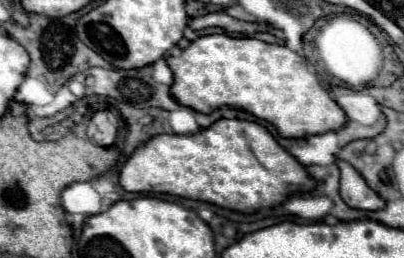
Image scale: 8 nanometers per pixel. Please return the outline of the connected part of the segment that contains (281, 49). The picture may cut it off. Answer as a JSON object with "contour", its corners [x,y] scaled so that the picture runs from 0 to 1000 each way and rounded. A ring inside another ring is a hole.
{"contour":[[[520,132],[520,140],[495,140],[495,147],[485,147],[480,163],[470,163],[465,186],[450,194],[446,217],[421,217],[421,225],[411,225],[411,240],[416,240],[416,256],[421,256],[426,287],[431,287],[431,326],[421,333],[426,372],[431,372],[450,411],[465,411],[465,419],[475,419],[475,426],[485,426],[485,434],[520,442],[520,434],[530,434],[530,426],[545,419],[545,411],[594,419],[594,426],[609,426],[609,434],[619,434],[624,450],[634,450],[634,457],[644,457],[644,465],[668,473],[668,481],[683,496],[683,512],[688,512],[693,527],[703,527],[703,535],[752,535],[752,527],[772,527],[772,519],[797,519],[797,512],[837,504],[837,496],[856,473],[856,442],[851,442],[847,419],[817,380],[812,349],[802,349],[802,341],[792,333],[787,295],[767,271],[767,256],[757,248],[757,233],[752,233],[748,217],[738,217],[733,202],[713,194],[703,171],[658,171],[658,163],[629,155],[629,147],[574,147],[574,140],[559,140],[559,132]]]}

